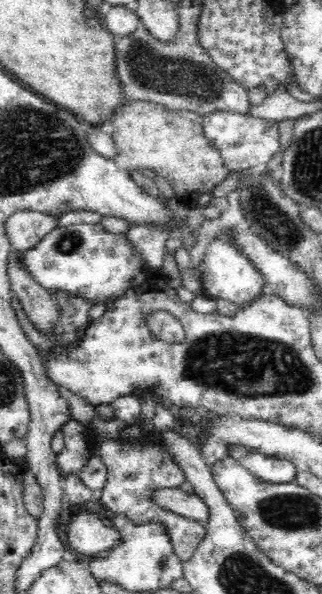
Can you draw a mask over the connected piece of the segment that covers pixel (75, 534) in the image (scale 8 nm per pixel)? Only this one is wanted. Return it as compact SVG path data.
M85 507L72 509L67 525L67 541L75 553L85 556L104 555L121 540L113 525L106 525L97 513Z

